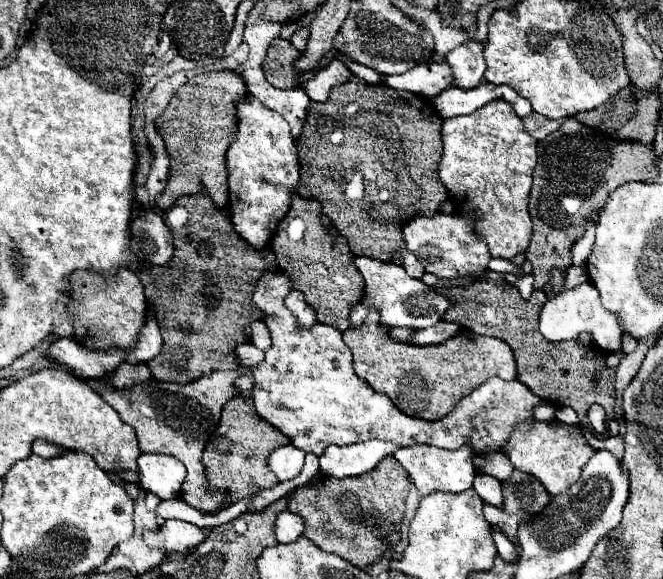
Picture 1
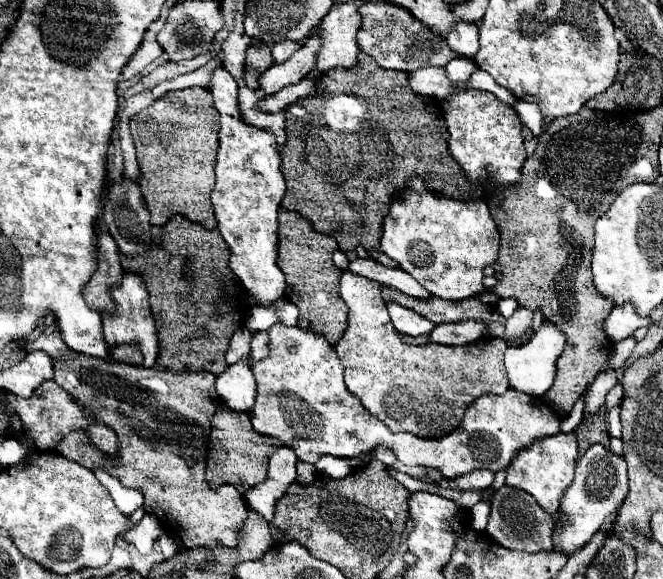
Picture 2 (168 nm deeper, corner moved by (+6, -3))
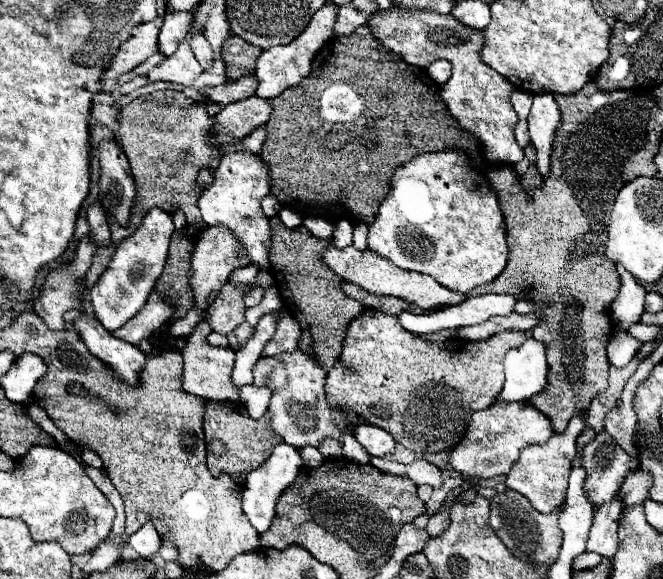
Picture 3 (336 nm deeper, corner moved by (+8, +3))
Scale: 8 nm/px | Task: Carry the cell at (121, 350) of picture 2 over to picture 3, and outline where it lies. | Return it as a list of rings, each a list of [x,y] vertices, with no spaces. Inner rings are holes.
[[[154,290],[146,302],[146,306],[132,318],[124,328],[112,332],[116,338],[138,346],[144,338],[148,338],[152,332],[168,324],[168,320],[174,316],[174,308],[160,298],[160,294]]]

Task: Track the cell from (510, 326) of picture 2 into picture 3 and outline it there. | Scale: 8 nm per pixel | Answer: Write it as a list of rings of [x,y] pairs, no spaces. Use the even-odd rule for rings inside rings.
[[[366,308],[366,312],[350,324],[342,354],[326,376],[326,400],[332,408],[348,408],[360,420],[384,428],[408,450],[428,454],[448,452],[464,438],[472,414],[492,406],[504,384],[504,356],[510,348],[518,348],[524,340],[524,332],[500,332],[480,342],[458,338],[454,342],[428,342],[420,336],[404,332],[396,316]]]

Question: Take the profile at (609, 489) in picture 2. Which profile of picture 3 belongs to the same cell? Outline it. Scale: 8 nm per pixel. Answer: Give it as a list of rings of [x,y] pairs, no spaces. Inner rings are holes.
[[[602,430],[584,448],[582,468],[588,472],[586,488],[590,492],[590,500],[598,506],[604,500],[612,500],[620,490],[624,476],[630,472],[630,456],[606,430]]]

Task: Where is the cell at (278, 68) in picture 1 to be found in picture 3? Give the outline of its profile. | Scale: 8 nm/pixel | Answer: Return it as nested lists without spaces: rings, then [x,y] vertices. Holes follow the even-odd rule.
[[[228,36],[226,42],[222,44],[222,60],[226,64],[226,76],[230,80],[238,80],[246,74],[252,74],[260,52],[262,52],[260,48],[252,48],[252,44],[240,40],[238,36]]]

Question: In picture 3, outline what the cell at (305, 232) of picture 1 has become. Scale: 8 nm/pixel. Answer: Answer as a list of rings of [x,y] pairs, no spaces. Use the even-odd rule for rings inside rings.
[[[278,216],[270,218],[270,228],[272,228],[270,234],[272,244],[268,260],[284,308],[292,312],[296,320],[300,320],[302,330],[312,334],[316,358],[320,366],[328,372],[340,358],[348,324],[364,312],[364,306],[358,300],[346,296],[340,288],[342,280],[336,274],[328,272],[328,268],[324,268],[324,262],[320,260],[324,242],[320,242],[320,238],[312,236],[304,226],[298,226],[294,230],[284,228]]]

